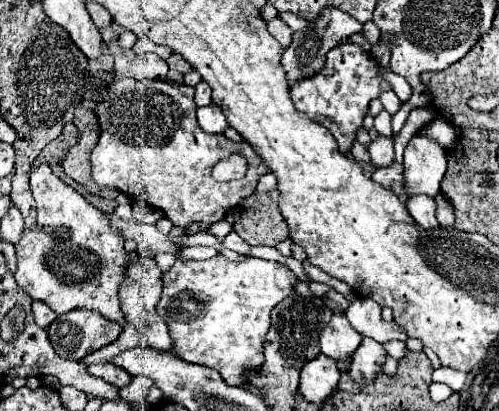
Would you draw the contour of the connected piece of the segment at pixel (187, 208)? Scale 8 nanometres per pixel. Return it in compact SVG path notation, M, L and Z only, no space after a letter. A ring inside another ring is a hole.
M117 76L109 88L109 98L95 110L101 124L101 138L91 152L93 180L99 186L145 198L183 230L195 222L211 226L223 220L239 200L255 192L259 176L269 172L247 142L237 144L223 134L207 134L199 128L193 92L195 88L185 84L175 88L163 80ZM229 154L241 154L249 162L247 176L233 182L215 182L211 168Z

